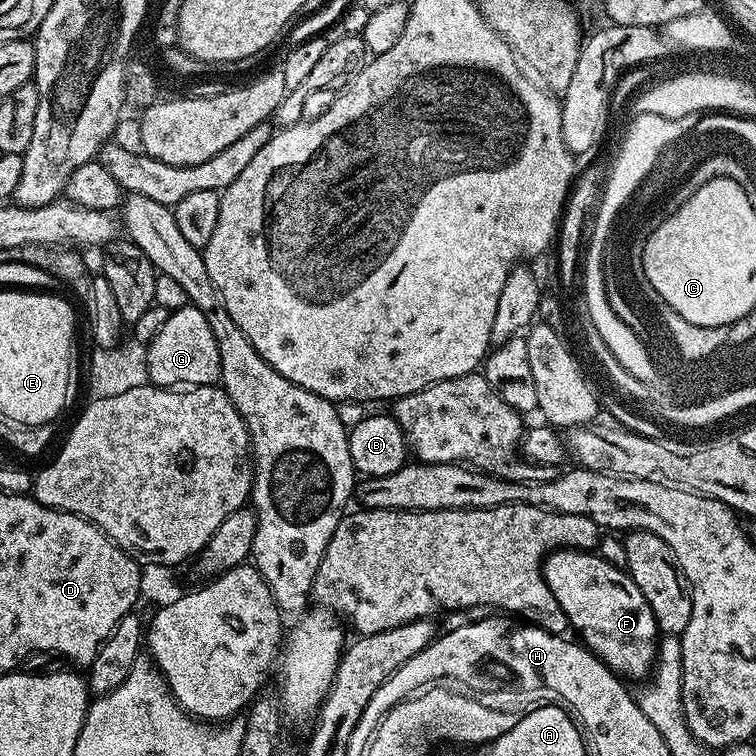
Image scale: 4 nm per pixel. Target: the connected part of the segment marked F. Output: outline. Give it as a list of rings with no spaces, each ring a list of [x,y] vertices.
[[[561,548],[544,560],[544,581],[550,586],[550,594],[558,598],[569,625],[580,631],[579,639],[606,667],[635,682],[651,673],[658,651],[656,616],[625,569],[610,566],[592,550]]]

